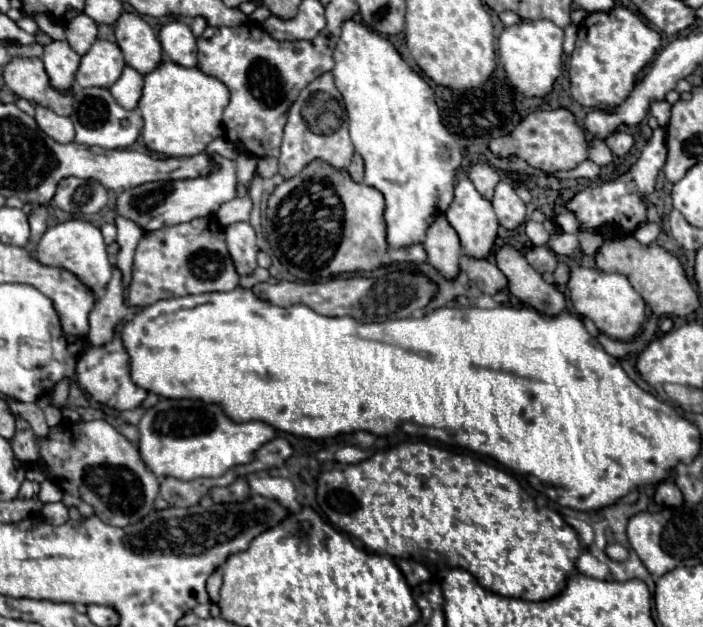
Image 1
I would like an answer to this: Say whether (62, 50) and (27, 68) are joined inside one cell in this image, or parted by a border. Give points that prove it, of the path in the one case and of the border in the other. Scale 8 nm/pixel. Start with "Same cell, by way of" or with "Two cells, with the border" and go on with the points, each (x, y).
Two cells, with the border (42, 59), (51, 85), (57, 91), (67, 92), (74, 89)

